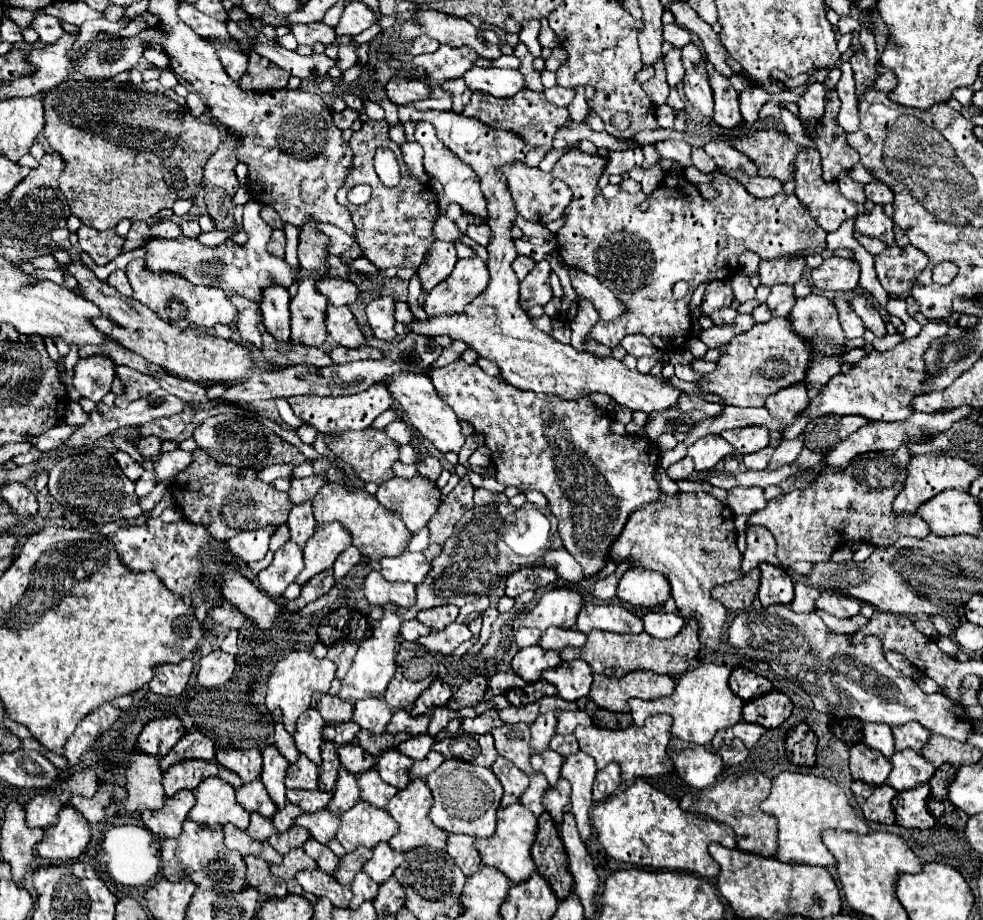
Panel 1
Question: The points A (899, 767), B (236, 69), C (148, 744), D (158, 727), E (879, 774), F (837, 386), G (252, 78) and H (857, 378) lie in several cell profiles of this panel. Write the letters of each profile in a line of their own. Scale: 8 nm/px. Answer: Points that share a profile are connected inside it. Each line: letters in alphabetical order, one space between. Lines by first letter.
A
B
C D
E
F H
G

